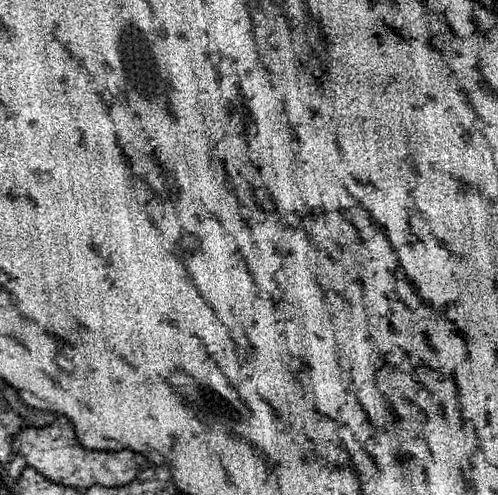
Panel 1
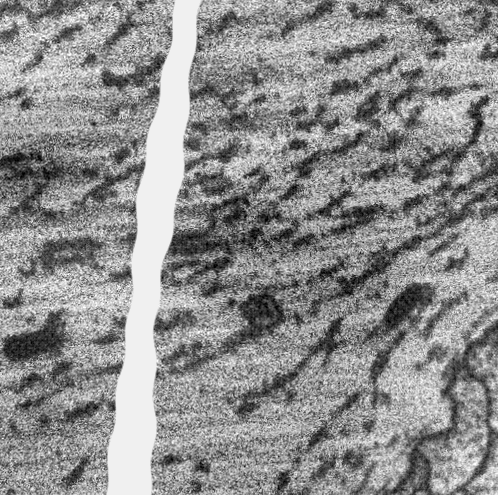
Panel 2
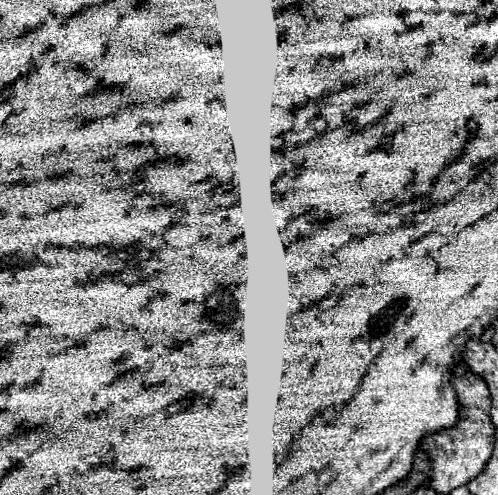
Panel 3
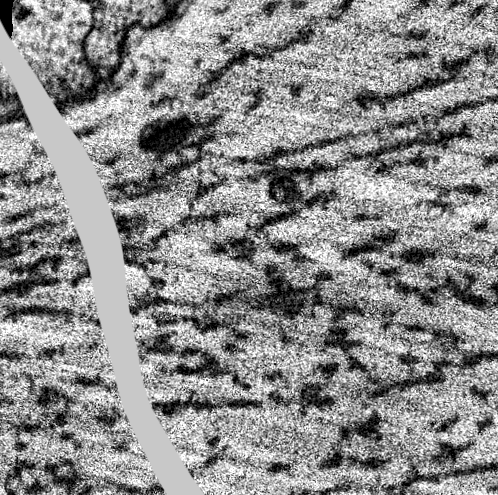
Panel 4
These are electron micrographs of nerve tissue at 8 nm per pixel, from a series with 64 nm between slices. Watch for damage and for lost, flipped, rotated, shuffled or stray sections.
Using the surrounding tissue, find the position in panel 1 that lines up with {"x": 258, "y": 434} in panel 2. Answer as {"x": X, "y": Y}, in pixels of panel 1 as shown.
{"x": 65, "y": 251}

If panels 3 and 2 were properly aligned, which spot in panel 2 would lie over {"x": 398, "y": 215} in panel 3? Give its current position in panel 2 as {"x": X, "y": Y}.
{"x": 399, "y": 217}

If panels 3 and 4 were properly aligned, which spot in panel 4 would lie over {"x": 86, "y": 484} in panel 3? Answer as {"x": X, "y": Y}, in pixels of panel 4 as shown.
{"x": 450, "y": 54}

